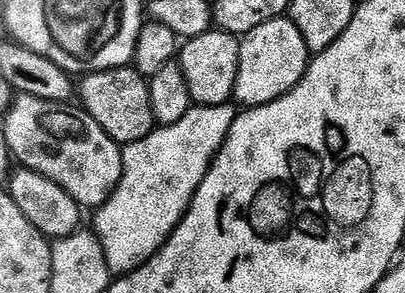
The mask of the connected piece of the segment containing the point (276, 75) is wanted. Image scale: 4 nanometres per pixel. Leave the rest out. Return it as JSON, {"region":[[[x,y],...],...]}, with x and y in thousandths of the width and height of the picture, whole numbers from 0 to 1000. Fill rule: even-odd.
{"region":[[[686,58],[664,78],[644,78],[635,106],[615,106],[593,137],[578,341],[610,372],[674,352],[733,297],[733,283],[758,253],[760,218],[758,150],[721,72],[709,58]]]}

